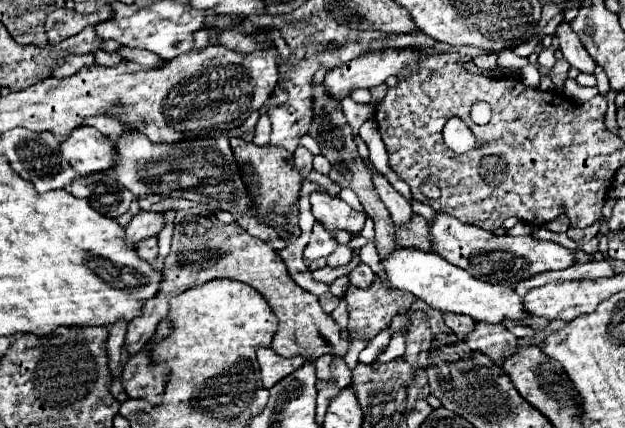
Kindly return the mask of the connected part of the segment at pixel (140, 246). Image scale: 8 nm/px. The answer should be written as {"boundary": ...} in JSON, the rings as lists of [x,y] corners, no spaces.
{"boundary":[[[147,237],[143,241],[137,243],[137,251],[139,251],[139,257],[153,263],[159,255],[159,249],[157,249],[157,237]]]}

